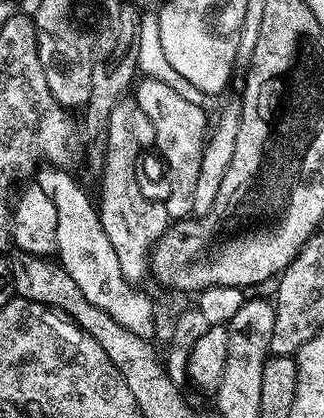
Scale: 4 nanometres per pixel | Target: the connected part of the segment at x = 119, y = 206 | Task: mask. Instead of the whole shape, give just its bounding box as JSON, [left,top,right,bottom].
[97,98,171,283]

